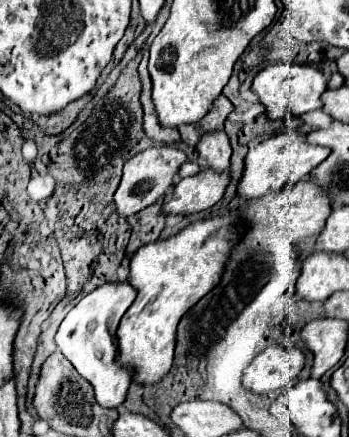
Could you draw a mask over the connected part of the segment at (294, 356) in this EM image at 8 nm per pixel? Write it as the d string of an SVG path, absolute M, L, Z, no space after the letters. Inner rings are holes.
M271 345L249 363L243 373L243 385L259 395L279 391L297 383L297 375L305 367L305 361L307 357L301 347Z

